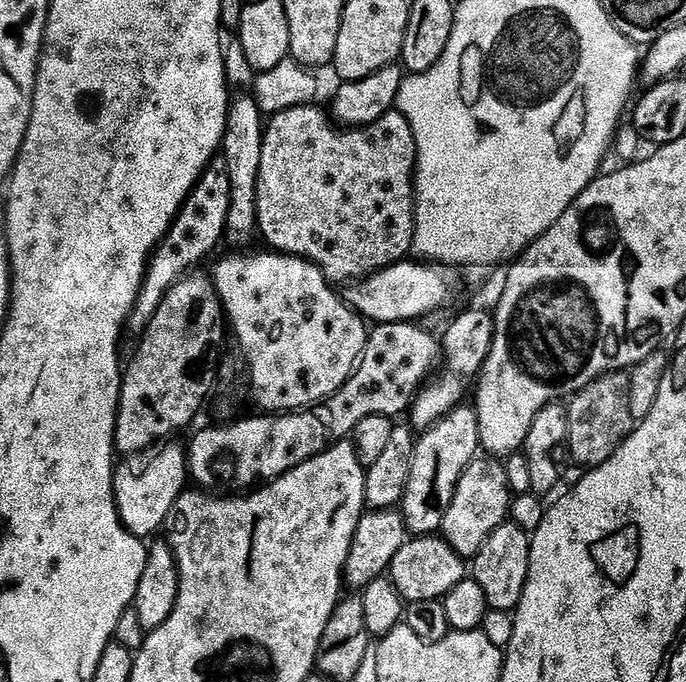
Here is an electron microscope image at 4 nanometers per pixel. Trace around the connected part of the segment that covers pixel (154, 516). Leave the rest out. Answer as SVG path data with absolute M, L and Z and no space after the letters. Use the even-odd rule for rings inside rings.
M176 442L165 443L151 454L137 454L121 459L115 469L112 494L116 498L116 513L124 527L134 536L149 538L163 524L165 527L174 502L186 491L187 484L184 483L190 480L188 453L183 447L179 448L172 443Z

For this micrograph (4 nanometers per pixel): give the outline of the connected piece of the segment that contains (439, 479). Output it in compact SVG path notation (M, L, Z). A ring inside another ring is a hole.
M461 406L446 414L434 427L419 433L414 458L410 462L410 482L406 482L406 490L402 501L404 525L413 537L430 536L439 533L444 527L446 510L450 510L450 502L454 502L454 490L462 478L462 474L477 459L480 447L480 427L475 407Z

